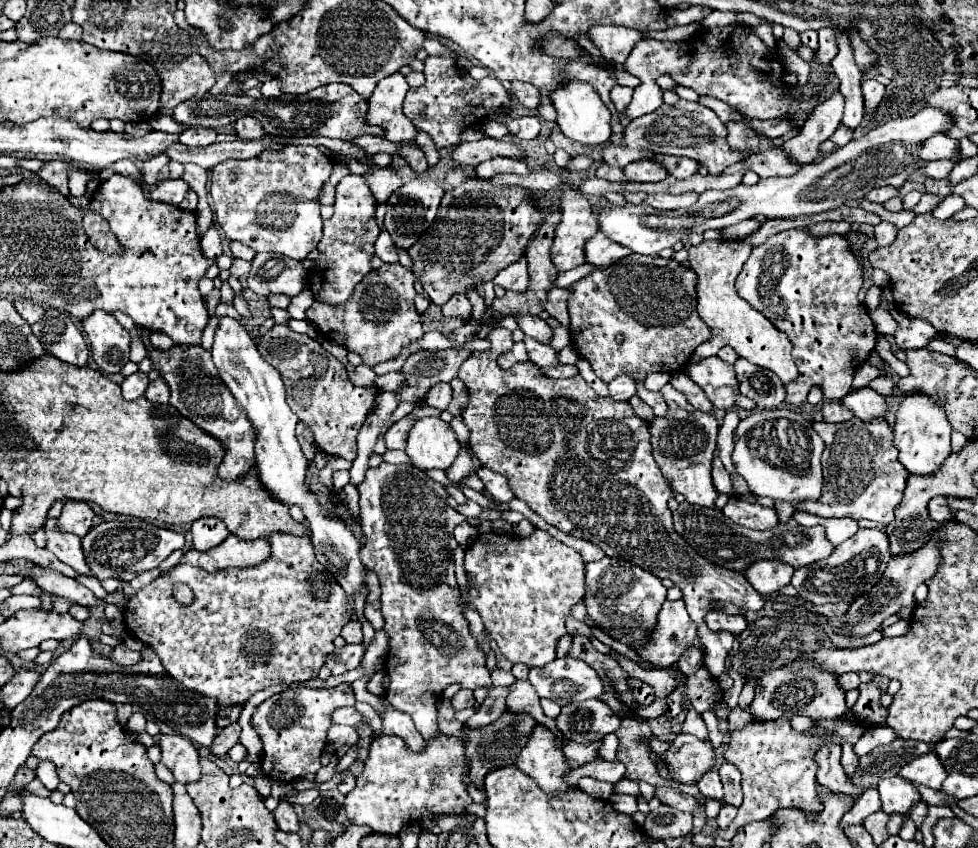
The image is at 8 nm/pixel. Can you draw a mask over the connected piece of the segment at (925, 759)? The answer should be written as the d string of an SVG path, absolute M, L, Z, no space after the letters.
M928 751L904 765L900 775L912 783L922 783L926 787L942 787L942 781L946 779L948 771L938 759L938 755L934 751Z

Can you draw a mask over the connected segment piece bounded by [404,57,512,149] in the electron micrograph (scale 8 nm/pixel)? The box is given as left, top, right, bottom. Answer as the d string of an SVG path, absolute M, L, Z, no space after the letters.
M428 57L424 61L426 83L418 89L410 89L404 99L404 113L416 125L418 131L426 131L436 147L446 149L460 143L460 133L466 127L480 125L490 113L508 111L512 107L508 91L496 77L474 81L464 69L456 67L454 57Z

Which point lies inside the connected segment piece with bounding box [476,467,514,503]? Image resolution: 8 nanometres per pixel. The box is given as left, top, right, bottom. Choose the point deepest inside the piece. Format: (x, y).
(496, 485)

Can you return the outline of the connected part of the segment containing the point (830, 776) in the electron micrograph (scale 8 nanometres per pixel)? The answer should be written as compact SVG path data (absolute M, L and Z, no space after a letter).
M824 743L820 745L820 749L814 753L814 761L818 765L818 783L822 783L828 791L834 793L848 793L854 797L860 797L860 789L856 789L856 785L850 785L842 765L840 765L840 753L842 747L836 743Z

